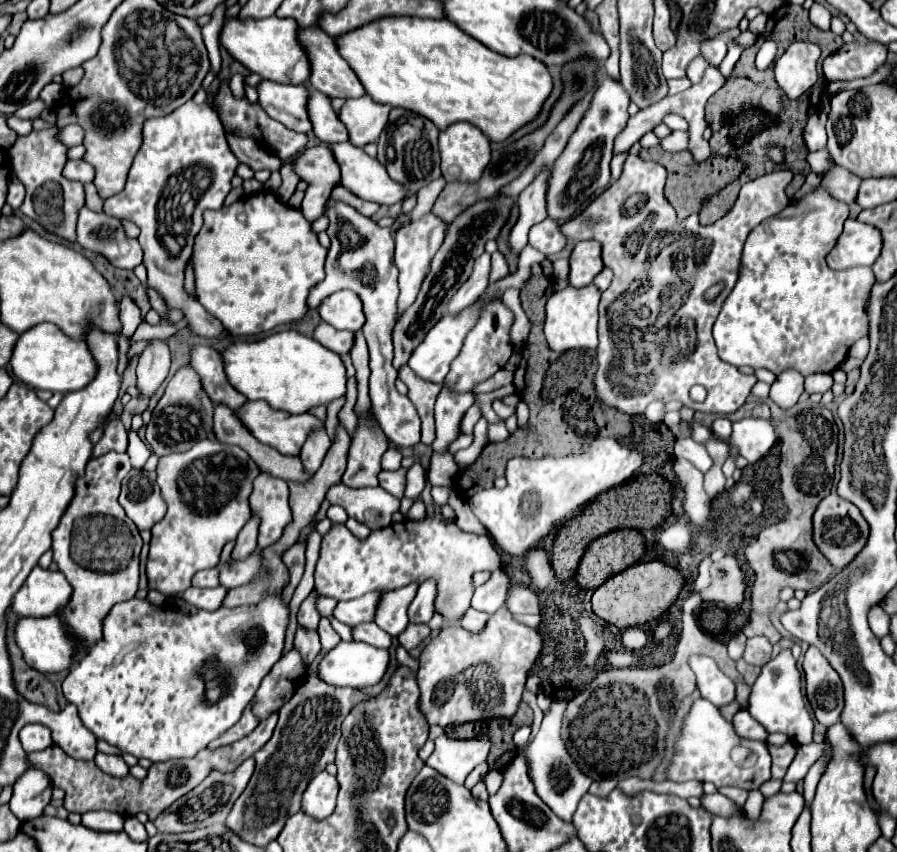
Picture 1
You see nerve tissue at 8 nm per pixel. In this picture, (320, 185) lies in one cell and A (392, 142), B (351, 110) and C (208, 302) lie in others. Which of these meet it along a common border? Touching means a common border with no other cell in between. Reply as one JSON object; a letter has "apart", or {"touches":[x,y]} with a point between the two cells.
{"A":"apart","B":"apart","C":{"touches":[304,216]}}

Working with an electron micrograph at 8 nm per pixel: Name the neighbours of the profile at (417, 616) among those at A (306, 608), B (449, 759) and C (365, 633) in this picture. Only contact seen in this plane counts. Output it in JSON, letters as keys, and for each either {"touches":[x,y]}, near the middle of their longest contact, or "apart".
{"A":"apart","B":"apart","C":"apart"}

